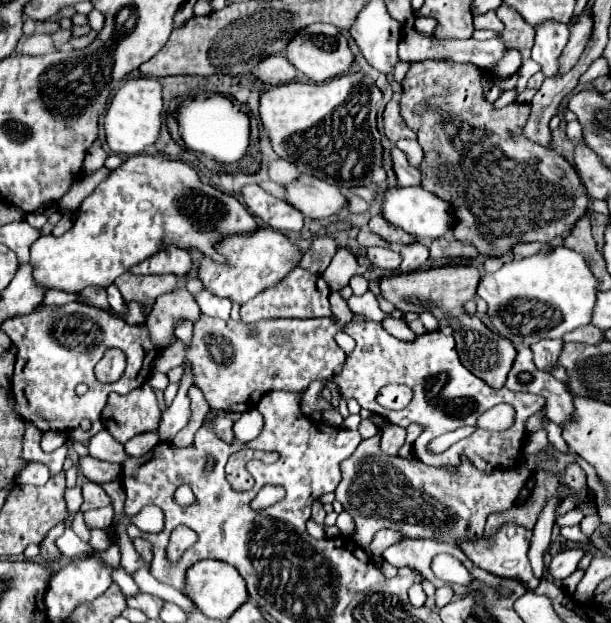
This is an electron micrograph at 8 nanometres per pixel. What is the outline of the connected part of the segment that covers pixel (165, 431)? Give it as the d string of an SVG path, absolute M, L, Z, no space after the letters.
M184 365L184 377L180 381L178 395L172 401L172 405L162 411L162 419L160 419L160 427L158 427L160 441L170 441L188 423L188 395L186 395L186 391L190 389L190 385L192 385L190 365Z

